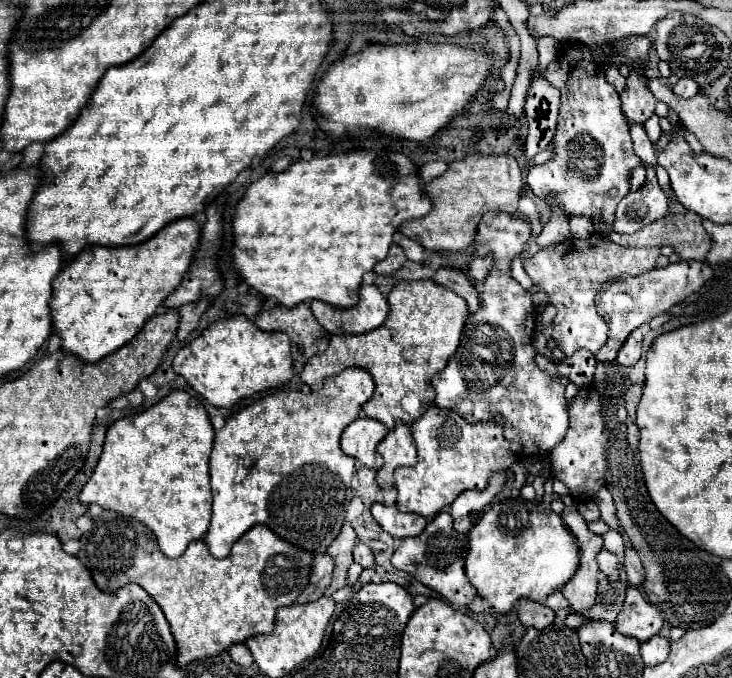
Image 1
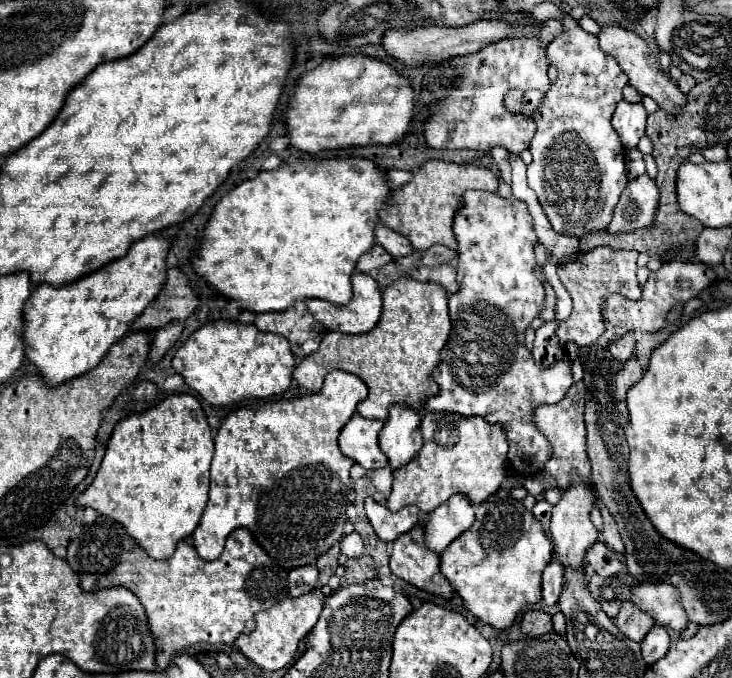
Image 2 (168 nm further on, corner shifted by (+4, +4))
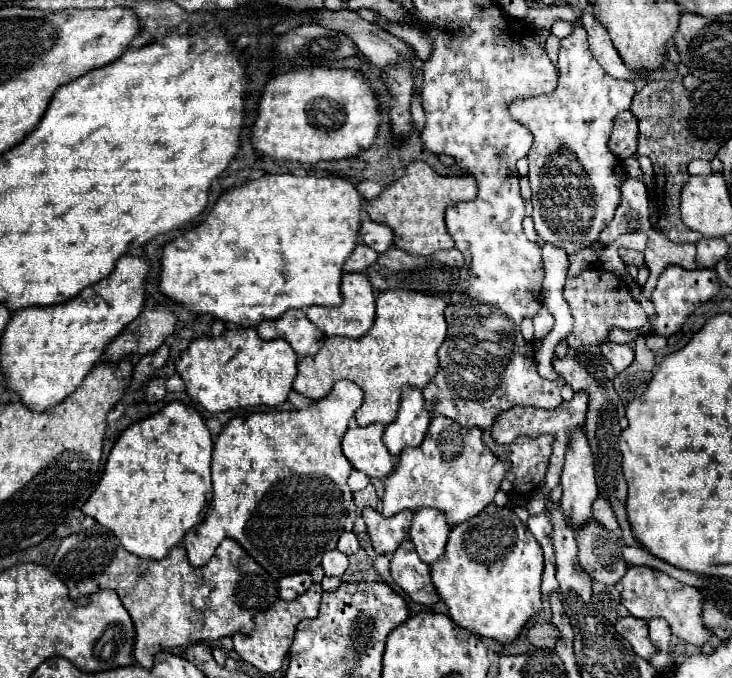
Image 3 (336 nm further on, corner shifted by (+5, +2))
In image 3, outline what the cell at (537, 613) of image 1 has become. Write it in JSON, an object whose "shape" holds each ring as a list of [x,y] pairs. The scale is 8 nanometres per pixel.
{"shape":[[[538,621],[528,629],[528,641],[540,649],[554,649],[558,637],[560,637],[560,631],[552,623]]]}

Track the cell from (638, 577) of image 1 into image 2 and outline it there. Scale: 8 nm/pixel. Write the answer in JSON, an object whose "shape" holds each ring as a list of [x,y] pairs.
{"shape":[[[605,507],[601,509],[601,513],[603,513],[601,541],[605,541],[605,543],[615,551],[615,553],[625,555],[625,545],[623,545],[623,541],[621,541],[621,537],[619,537],[619,531],[617,531],[617,525],[615,525],[615,521],[613,521],[611,513],[609,513]]]}

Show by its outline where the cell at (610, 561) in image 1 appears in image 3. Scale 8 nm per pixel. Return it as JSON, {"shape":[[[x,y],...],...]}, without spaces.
{"shape":[[[590,519],[580,527],[580,531],[576,531],[576,541],[578,541],[580,565],[594,581],[614,585],[624,577],[628,563],[622,557],[622,545],[626,545],[626,543],[624,543],[620,531],[616,531],[616,533],[608,531],[606,527],[602,527],[602,523],[598,523],[596,519]]]}

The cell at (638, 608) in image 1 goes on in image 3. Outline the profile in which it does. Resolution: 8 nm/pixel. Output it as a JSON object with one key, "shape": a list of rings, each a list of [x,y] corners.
{"shape":[[[632,615],[620,617],[614,627],[622,637],[626,637],[630,641],[636,655],[640,655],[646,661],[656,655],[656,647],[652,645],[652,641],[648,637],[648,625],[644,619],[636,619]]]}

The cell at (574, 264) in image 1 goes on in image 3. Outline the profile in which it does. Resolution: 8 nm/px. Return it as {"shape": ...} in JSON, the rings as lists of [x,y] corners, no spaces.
{"shape":[[[588,269],[588,271],[582,271],[582,275],[578,275],[578,277],[566,279],[564,299],[570,305],[570,311],[574,317],[574,329],[564,339],[568,343],[568,347],[602,345],[608,341],[608,335],[614,327],[622,329],[622,331],[638,331],[648,321],[640,303],[636,303],[632,299],[630,291],[622,283],[622,279],[610,271]]]}

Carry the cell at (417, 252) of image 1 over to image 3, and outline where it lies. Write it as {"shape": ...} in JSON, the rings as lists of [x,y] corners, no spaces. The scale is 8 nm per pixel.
{"shape":[[[366,219],[360,225],[360,239],[364,245],[372,247],[376,253],[384,253],[386,247],[392,245],[392,231],[386,225],[378,225]]]}

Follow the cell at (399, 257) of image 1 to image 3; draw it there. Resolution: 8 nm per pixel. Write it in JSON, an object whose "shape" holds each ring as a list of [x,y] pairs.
{"shape":[[[358,243],[352,251],[352,255],[346,259],[344,263],[344,269],[342,273],[360,273],[360,271],[366,271],[374,261],[378,259],[378,253],[372,251],[370,247],[366,247],[364,243]]]}

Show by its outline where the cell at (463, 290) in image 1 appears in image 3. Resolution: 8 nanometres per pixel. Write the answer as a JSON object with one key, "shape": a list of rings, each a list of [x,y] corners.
{"shape":[[[390,247],[386,253],[380,253],[376,263],[372,267],[366,269],[368,271],[368,279],[374,287],[374,291],[388,291],[388,289],[406,289],[406,291],[420,291],[420,293],[430,293],[436,295],[440,299],[444,299],[448,303],[448,299],[452,297],[456,283],[458,283],[458,269],[448,267],[444,263],[440,263],[434,257],[420,257],[420,255],[412,255],[406,253],[398,247]]]}

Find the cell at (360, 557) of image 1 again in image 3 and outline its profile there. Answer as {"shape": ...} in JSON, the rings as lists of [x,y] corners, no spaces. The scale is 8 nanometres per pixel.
{"shape":[[[344,531],[344,533],[340,535],[340,541],[338,541],[338,549],[340,549],[342,553],[346,553],[346,555],[352,555],[352,553],[356,553],[356,551],[360,549],[356,535],[354,535],[352,531]]]}

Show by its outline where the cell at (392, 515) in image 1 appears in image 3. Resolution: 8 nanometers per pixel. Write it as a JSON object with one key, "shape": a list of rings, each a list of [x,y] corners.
{"shape":[[[364,507],[362,511],[366,531],[370,535],[372,547],[380,555],[390,555],[398,549],[398,545],[408,539],[410,523],[412,523],[412,511],[400,511],[394,517],[382,517],[372,507]]]}

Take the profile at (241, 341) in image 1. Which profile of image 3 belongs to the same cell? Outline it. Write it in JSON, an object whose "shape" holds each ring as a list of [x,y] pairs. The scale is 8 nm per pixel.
{"shape":[[[232,329],[220,337],[200,337],[176,359],[186,393],[210,413],[238,407],[276,407],[288,399],[296,377],[298,357],[284,339],[262,341],[256,329]]]}

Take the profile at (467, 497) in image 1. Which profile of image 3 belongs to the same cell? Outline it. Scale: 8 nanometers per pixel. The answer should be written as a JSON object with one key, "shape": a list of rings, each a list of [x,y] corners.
{"shape":[[[420,509],[414,513],[410,525],[410,539],[416,545],[416,551],[424,563],[434,563],[446,547],[450,527],[446,519],[440,517],[436,509]]]}

